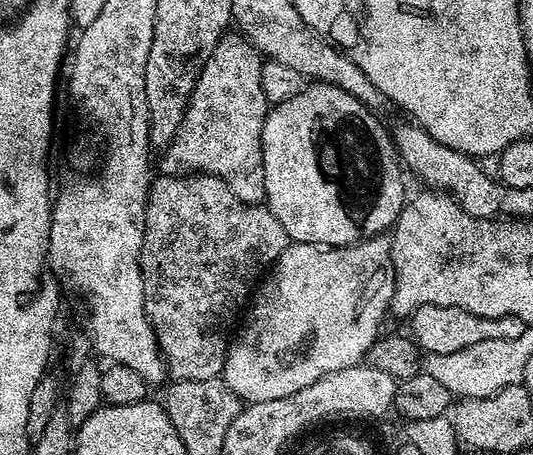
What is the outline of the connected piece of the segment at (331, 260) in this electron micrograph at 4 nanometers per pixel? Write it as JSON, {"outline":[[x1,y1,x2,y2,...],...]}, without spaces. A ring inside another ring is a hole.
{"outline":[[385,235,380,237,367,237,357,245,338,245,336,247,312,245,311,243,303,243,302,241,291,243,279,255,275,271,273,272,270,272,268,276,264,278,263,284,256,290,255,300,247,309,249,322,246,323,245,330,243,330,241,334,238,332,236,336,232,338,229,353,225,356,224,383,227,387,231,387,231,391,236,397,240,397,242,402,245,403,283,399,287,395,295,395,295,391,303,391,303,387,311,387,311,383,315,383,317,379,323,379,325,375,331,375,331,371,343,371,343,367,362,364,362,362,366,360,375,338,382,332,381,320,384,319,385,313,387,317,393,304,393,292,395,291,393,243,392,240]]}

